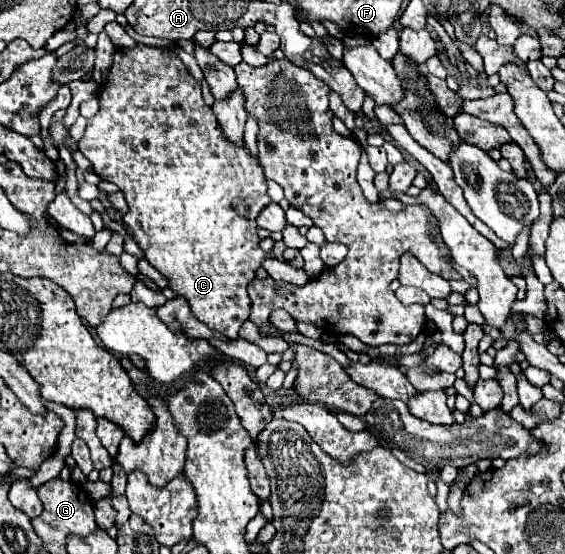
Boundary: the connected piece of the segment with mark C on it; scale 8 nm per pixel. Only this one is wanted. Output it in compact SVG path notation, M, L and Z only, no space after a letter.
M139 43L133 49L117 49L115 59L113 59L113 67L109 71L109 79L99 87L97 99L99 99L101 109L93 119L87 121L85 135L79 141L79 151L91 161L93 171L101 179L113 181L125 193L129 211L123 215L123 223L127 227L127 233L137 241L137 245L145 253L145 259L169 281L171 291L175 295L185 297L189 301L193 315L199 321L205 321L207 327L221 331L223 335L227 335L231 339L237 339L237 331L249 319L249 311L251 311L251 299L247 295L247 287L255 279L255 271L261 267L261 263L265 259L265 251L259 247L259 235L257 235L257 223L255 223L259 211L271 201L267 195L263 169L249 155L247 149L235 151L235 147L231 147L231 143L227 143L227 139L223 139L223 135L219 131L219 123L217 123L211 107L207 107L203 101L199 83L189 75L189 71L185 69L185 65L181 63L181 59L177 55L171 55L171 57L165 55L165 47L157 49L157 47L147 47L147 45Z

